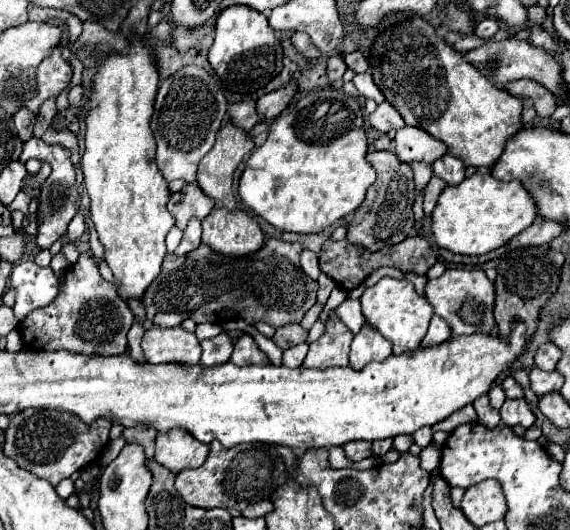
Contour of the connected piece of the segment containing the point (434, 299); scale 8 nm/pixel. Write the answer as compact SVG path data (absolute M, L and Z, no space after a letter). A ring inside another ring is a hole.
M447 269L441 277L427 281L425 297L433 305L435 313L451 325L453 337L471 333L489 333L491 327L495 325L493 319L495 287L487 279L483 269Z

